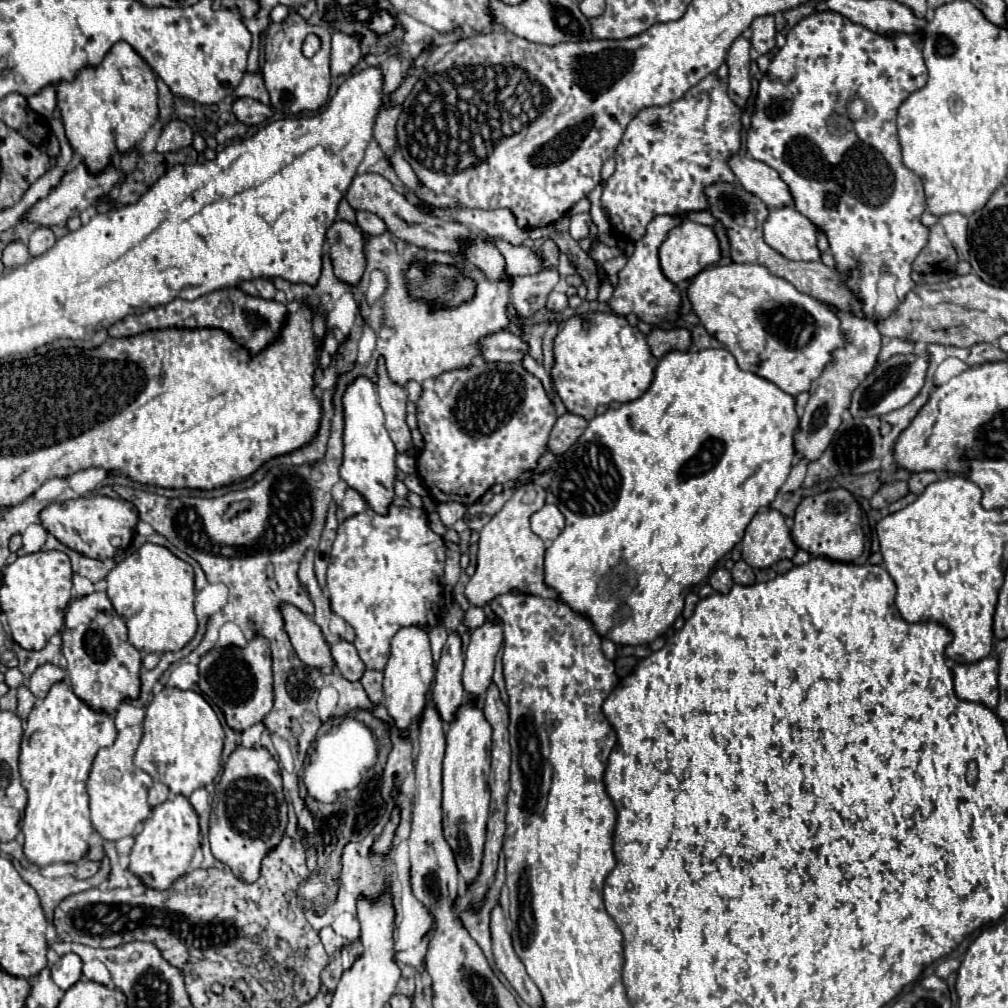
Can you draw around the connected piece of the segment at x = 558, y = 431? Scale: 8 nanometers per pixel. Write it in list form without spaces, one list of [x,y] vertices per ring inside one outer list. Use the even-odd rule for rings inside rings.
[[[577,414],[559,416],[549,434],[547,450],[555,456],[561,456],[563,452],[569,450],[569,446],[575,444],[575,440],[583,434],[585,428],[587,428],[587,420],[583,416],[577,416]]]

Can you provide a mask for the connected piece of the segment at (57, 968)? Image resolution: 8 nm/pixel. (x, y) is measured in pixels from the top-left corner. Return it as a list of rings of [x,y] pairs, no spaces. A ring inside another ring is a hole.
[[[65,954],[53,968],[51,978],[61,990],[69,990],[75,982],[81,980],[81,958],[77,954]]]

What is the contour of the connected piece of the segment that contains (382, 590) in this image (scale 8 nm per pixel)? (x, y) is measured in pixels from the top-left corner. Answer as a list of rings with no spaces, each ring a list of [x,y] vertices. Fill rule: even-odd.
[[[391,506],[387,516],[375,514],[367,508],[339,524],[337,538],[331,550],[331,562],[327,570],[327,590],[331,598],[331,610],[341,616],[355,630],[355,648],[369,670],[383,672],[391,654],[391,638],[403,626],[419,626],[431,630],[439,622],[441,592],[443,592],[443,566],[445,566],[445,542],[429,528],[427,512],[421,508]]]

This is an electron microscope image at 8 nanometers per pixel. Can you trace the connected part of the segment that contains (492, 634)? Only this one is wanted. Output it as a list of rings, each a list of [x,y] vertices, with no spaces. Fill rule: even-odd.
[[[487,620],[481,628],[473,630],[471,632],[471,640],[469,640],[469,646],[465,650],[465,670],[463,670],[463,688],[467,690],[467,698],[479,698],[485,694],[487,686],[491,684],[491,676],[493,676],[493,662],[495,662],[495,656],[501,648],[501,642],[503,642],[503,630],[499,624]]]

